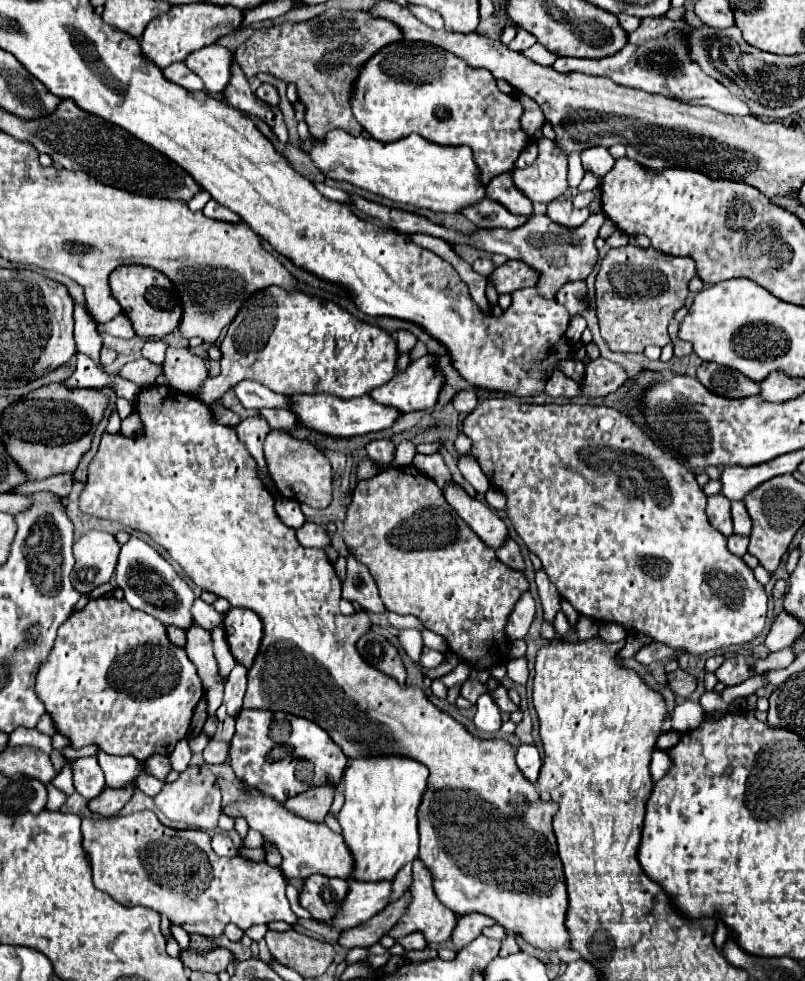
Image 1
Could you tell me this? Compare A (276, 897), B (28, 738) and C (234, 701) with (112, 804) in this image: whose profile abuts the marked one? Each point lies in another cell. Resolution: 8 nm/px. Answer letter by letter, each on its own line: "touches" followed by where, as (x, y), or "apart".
A: touches (105, 817)
B: apart
C: apart

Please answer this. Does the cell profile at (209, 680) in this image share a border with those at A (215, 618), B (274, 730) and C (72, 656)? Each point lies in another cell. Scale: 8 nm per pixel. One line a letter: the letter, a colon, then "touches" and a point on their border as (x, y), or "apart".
A: touches (202, 627)
B: apart
C: touches (196, 670)

